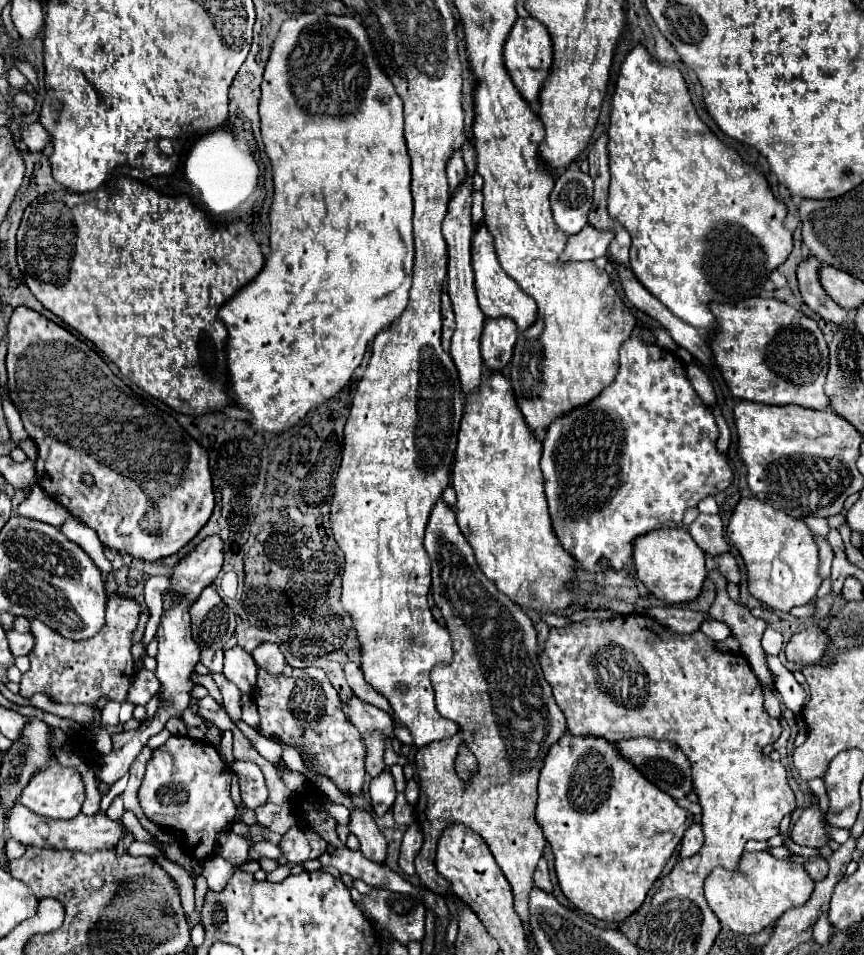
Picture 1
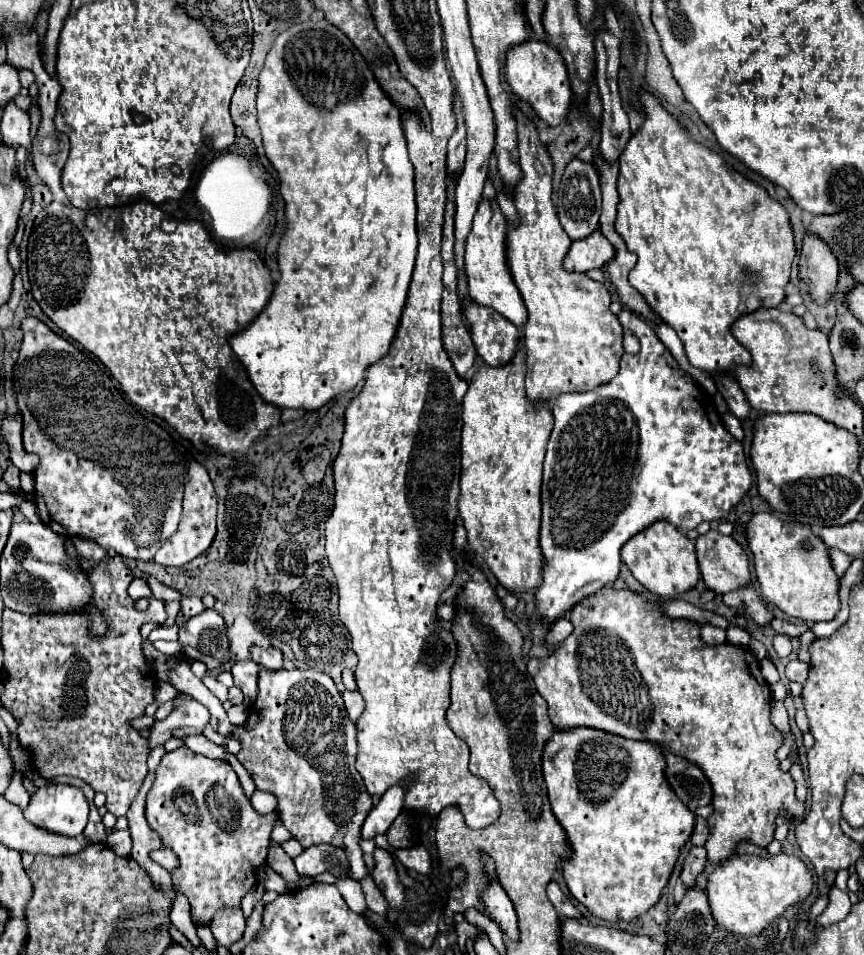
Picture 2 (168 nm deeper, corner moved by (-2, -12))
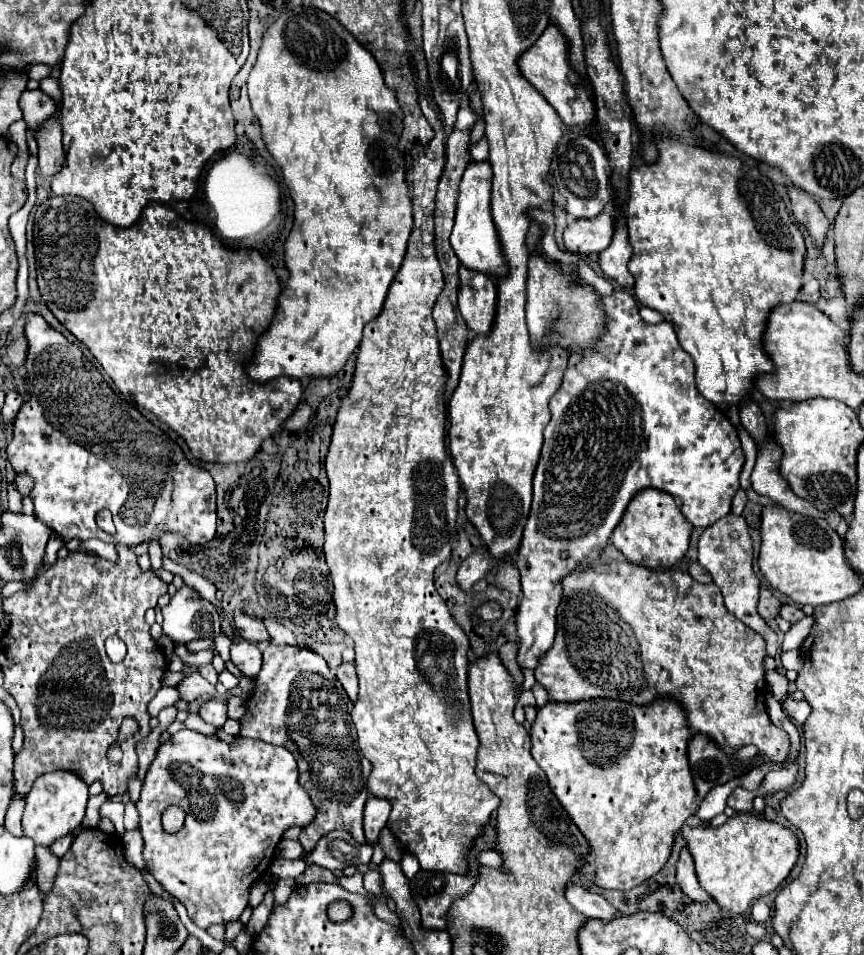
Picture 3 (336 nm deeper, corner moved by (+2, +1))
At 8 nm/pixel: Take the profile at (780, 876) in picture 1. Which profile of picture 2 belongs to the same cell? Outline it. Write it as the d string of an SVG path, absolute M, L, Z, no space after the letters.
M734 854L730 860L720 862L708 874L708 902L714 920L732 934L756 936L764 932L788 906L802 904L814 888L812 874L806 864L788 854L758 858L750 854Z

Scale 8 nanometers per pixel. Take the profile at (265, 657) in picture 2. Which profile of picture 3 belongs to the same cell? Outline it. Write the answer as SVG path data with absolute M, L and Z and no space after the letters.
M240 613L234 617L234 625L240 631L240 635L248 641L258 641L258 643L266 643L270 641L270 635L264 627L264 621L246 613Z

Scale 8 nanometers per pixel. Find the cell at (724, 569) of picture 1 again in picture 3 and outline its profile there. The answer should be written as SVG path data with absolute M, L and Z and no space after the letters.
M760 587L760 603L758 603L758 613L766 619L766 621L772 621L778 617L780 613L780 599L768 589L768 587Z

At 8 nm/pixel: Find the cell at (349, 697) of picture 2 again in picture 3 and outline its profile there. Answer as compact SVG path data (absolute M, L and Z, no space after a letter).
M340 663L340 667L336 669L336 677L342 683L344 691L348 693L348 697L352 701L356 701L358 695L358 677L356 677L356 663Z

